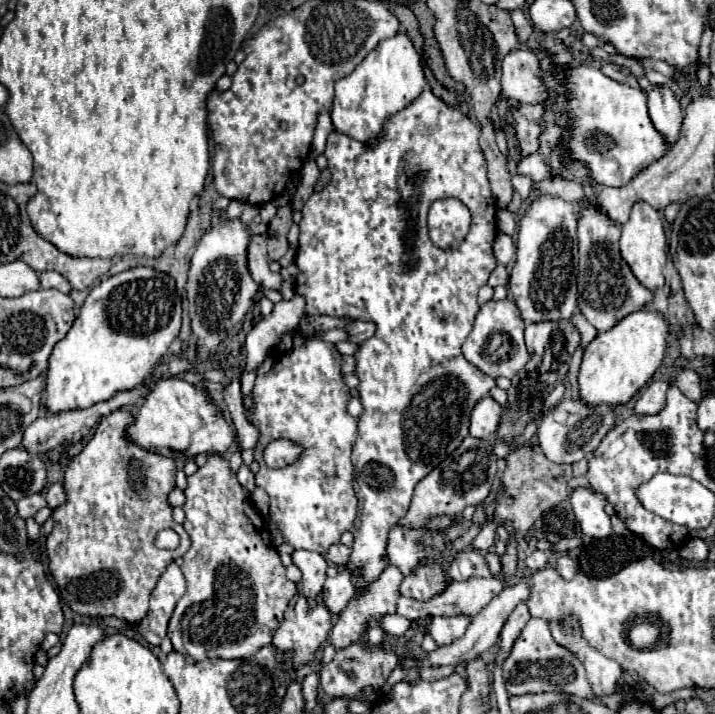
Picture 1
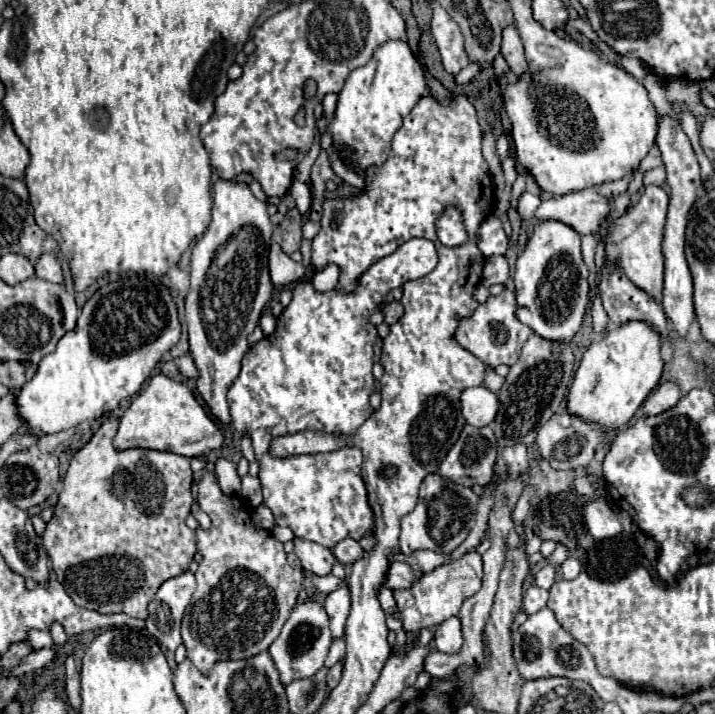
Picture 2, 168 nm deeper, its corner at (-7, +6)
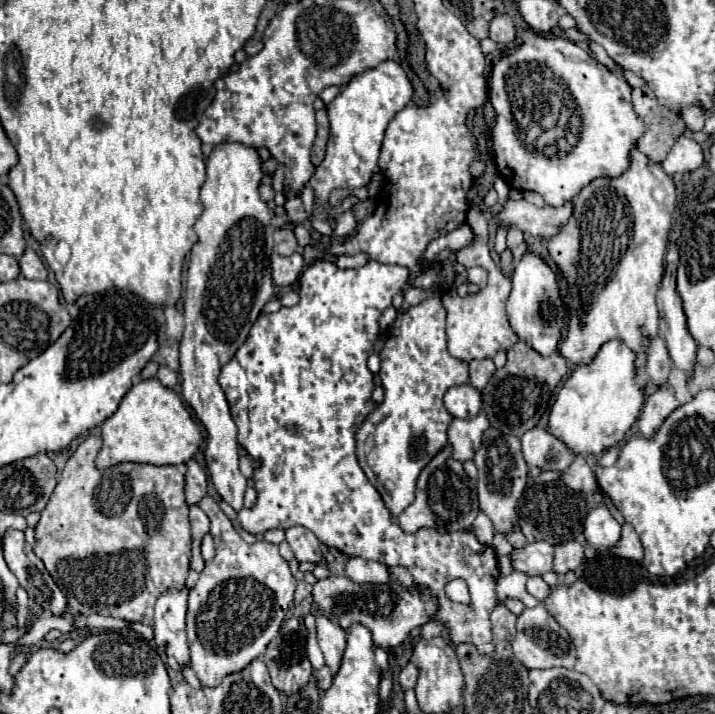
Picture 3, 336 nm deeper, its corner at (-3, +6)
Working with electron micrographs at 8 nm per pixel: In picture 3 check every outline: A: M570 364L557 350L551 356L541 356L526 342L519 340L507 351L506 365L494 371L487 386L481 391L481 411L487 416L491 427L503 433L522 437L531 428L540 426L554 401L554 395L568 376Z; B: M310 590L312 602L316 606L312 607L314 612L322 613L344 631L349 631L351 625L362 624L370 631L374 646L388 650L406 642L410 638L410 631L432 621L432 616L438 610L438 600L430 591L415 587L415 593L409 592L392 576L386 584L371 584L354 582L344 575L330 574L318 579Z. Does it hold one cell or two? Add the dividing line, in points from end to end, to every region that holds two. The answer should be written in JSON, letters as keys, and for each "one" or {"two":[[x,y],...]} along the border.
{"A":"one","B":"one"}

